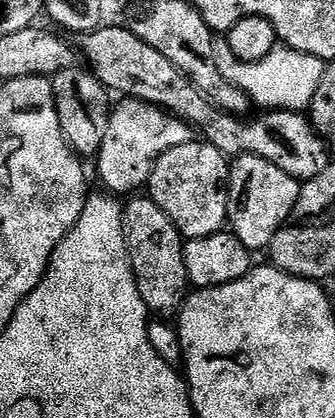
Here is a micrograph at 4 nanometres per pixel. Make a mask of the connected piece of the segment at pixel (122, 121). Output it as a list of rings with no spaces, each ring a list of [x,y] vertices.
[[[120,99],[112,107],[109,130],[105,130],[105,142],[101,142],[99,147],[99,180],[104,184],[100,185],[119,198],[138,193],[142,189],[139,187],[150,181],[153,166],[161,154],[192,143],[196,136],[196,129],[164,108],[140,100]]]

